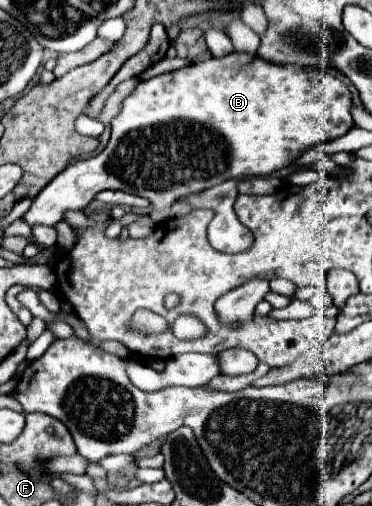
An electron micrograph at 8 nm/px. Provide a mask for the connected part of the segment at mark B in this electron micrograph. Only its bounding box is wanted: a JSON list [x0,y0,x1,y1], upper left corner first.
[25,52,355,226]

